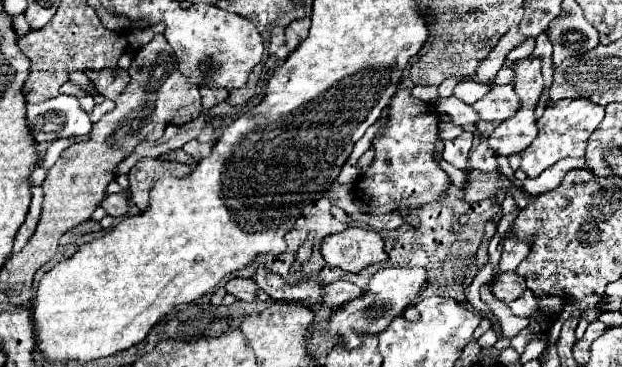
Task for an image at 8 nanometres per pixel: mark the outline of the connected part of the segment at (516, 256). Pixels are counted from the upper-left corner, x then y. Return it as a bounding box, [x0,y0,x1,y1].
[497,239,529,275]

